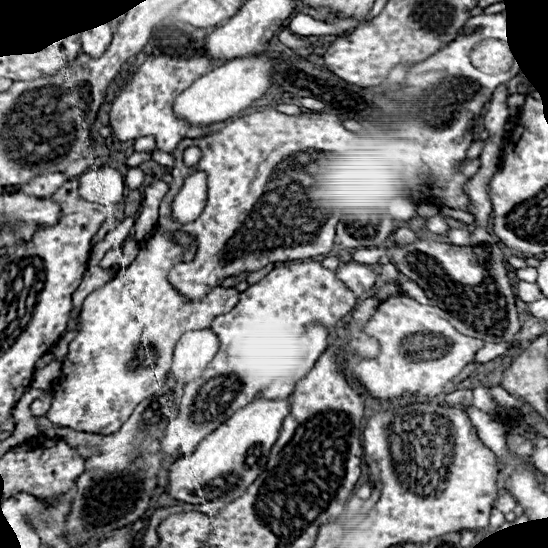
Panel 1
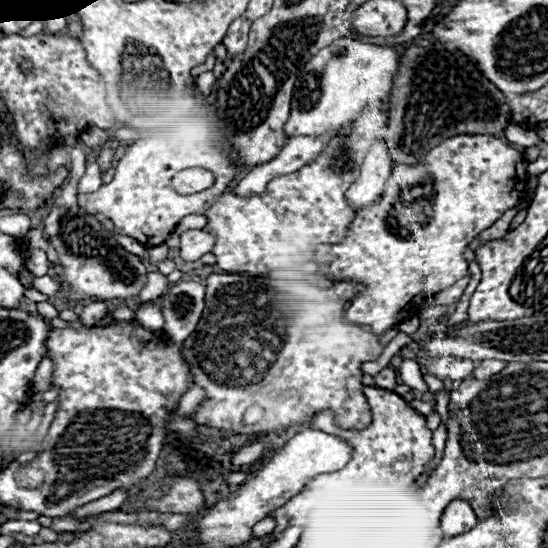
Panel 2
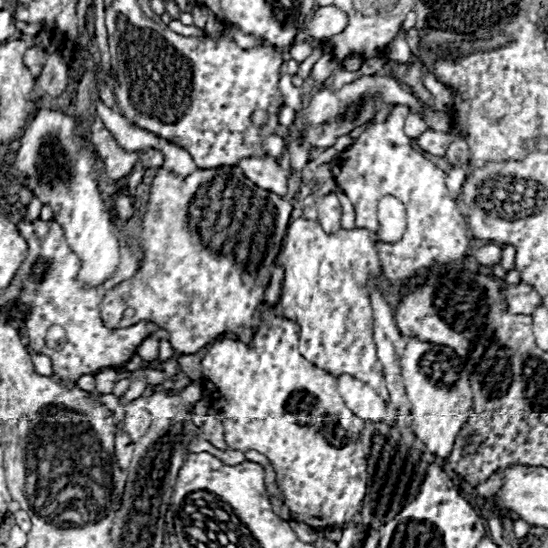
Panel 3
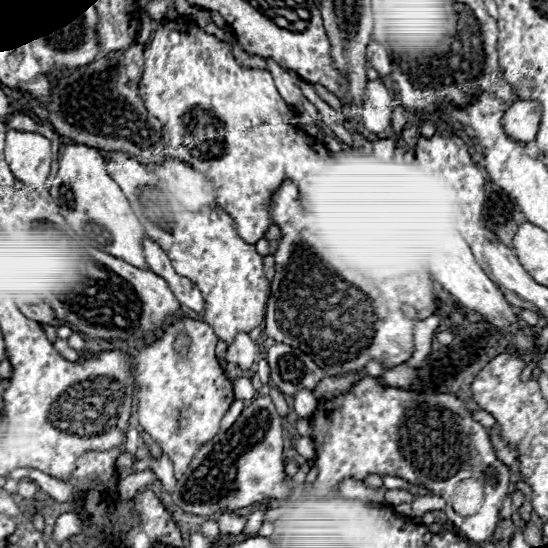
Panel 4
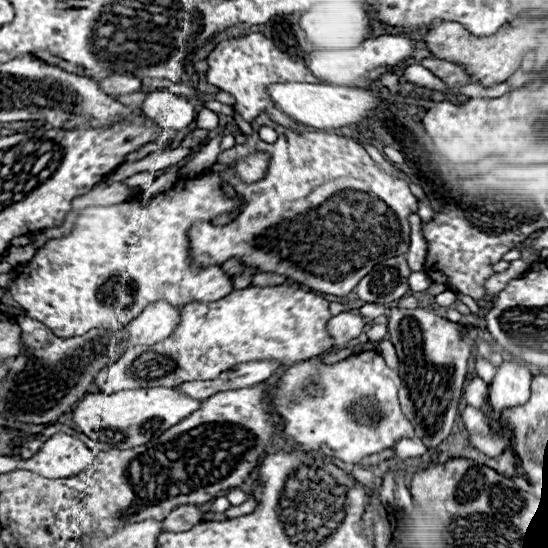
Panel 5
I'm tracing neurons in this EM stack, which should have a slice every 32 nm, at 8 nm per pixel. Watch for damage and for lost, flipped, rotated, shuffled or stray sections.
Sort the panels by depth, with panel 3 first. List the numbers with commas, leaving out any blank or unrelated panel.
3, 2, 4, 5, 1

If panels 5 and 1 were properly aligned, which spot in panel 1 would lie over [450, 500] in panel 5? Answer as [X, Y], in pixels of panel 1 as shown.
[546, 370]

